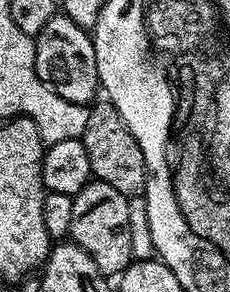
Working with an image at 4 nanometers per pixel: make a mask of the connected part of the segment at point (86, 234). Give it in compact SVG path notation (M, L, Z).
M90 181L77 195L72 196L72 200L74 221L70 221L71 242L90 253L90 261L98 265L104 276L119 276L134 259L134 207L130 199L118 193L111 185Z

